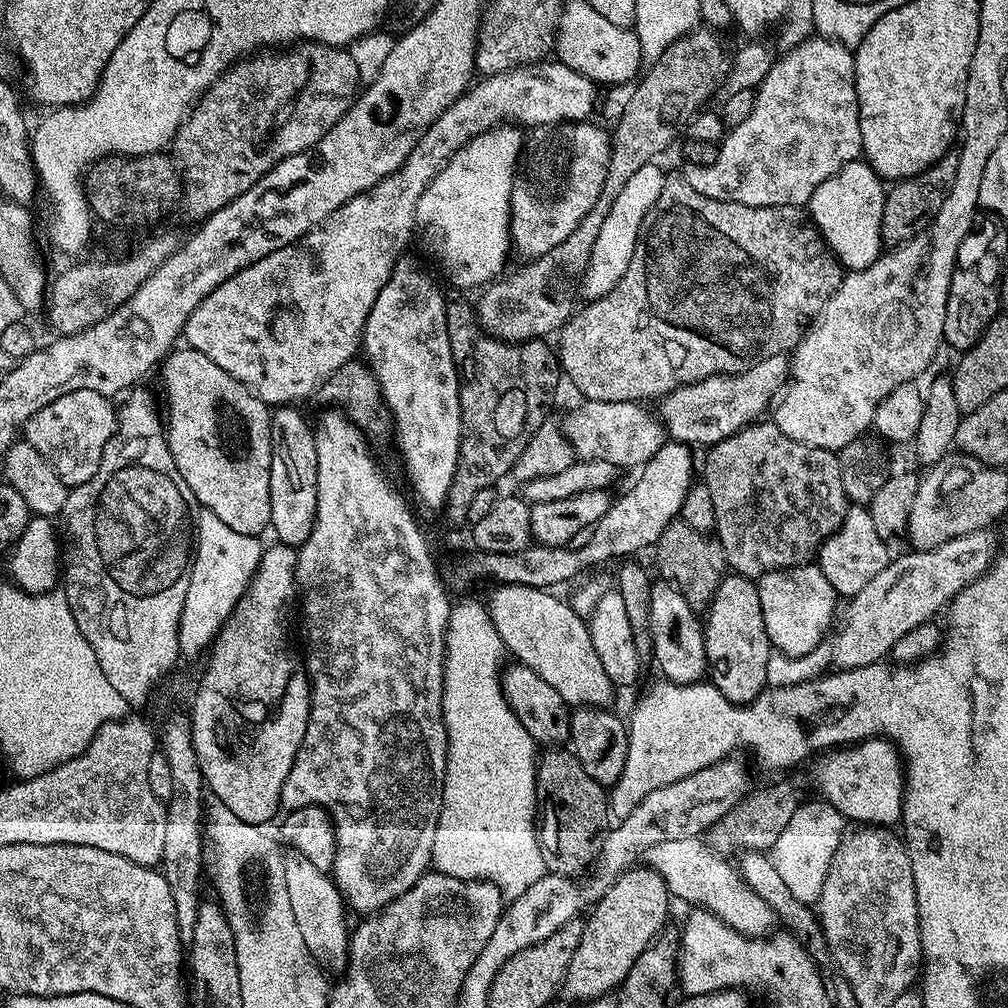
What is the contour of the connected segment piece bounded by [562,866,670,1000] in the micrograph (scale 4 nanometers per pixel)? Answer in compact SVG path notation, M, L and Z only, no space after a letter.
M633 866L621 873L605 896L587 913L588 921L585 922L584 928L579 929L578 950L574 950L574 958L570 958L570 966L564 975L562 996L568 1000L596 1000L607 992L615 993L630 974L634 962L665 929L668 900L670 901L670 893L666 882L652 868Z

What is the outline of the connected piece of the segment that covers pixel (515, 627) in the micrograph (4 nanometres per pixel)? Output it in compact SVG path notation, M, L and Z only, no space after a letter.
M501 584L493 587L486 607L505 649L543 678L570 706L603 708L611 705L614 685L594 650L585 617L573 610L567 599L551 596L551 591L530 585Z

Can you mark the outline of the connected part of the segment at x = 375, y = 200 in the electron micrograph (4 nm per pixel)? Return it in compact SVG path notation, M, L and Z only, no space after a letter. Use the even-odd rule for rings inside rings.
M551 62L533 63L523 67L516 67L511 71L485 75L483 78L477 79L475 83L469 87L467 92L463 92L463 94L460 95L459 98L426 129L426 131L424 131L422 138L414 146L414 150L410 150L410 154L404 159L402 166L394 174L382 178L382 182L378 182L370 190L366 190L362 194L350 198L350 202L346 202L338 210L334 210L334 214L327 216L317 228L310 229L300 240L295 240L292 244L282 246L282 250L274 250L274 254L266 254L266 258L262 258L258 262L246 266L241 272L234 274L226 282L222 282L222 286L218 286L213 290L209 296L197 306L194 310L194 314L190 314L190 318L186 322L182 336L186 341L187 347L198 350L202 354L206 354L206 358L210 358L210 362L214 362L214 366L222 366L222 370L226 370L226 374L238 378L238 382L242 382L245 386L252 389L263 404L269 406L288 406L293 402L300 402L296 400L302 399L303 396L310 395L312 391L313 395L313 393L324 385L343 364L349 363L349 361L355 357L352 356L355 352L357 355L358 349L362 344L366 318L370 314L370 306L374 306L374 298L378 298L378 290L382 290L382 286L388 281L397 260L405 255L407 248L404 247L407 246L408 239L411 238L412 232L414 236L414 229L417 227L416 207L418 206L418 198L422 198L424 187L427 186L446 165L448 165L450 158L454 156L457 150L462 146L466 146L473 136L476 136L482 131L491 129L501 122L515 122L520 126L525 126L524 124L536 124L532 126L560 126L565 122L580 122L585 119L584 112L590 111L592 103L596 100L596 88L598 88L597 81L582 75L578 70L574 70L570 67L569 64L563 62L555 62L556 64L550 63Z

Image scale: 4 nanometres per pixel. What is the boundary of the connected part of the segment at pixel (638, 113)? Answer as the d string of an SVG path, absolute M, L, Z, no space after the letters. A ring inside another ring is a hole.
M697 27L678 38L656 62L647 65L646 71L639 77L640 85L629 94L624 104L616 136L614 132L612 154L598 202L590 206L590 214L586 214L586 218L582 218L582 222L578 222L578 226L574 226L568 237L553 250L525 263L528 265L507 280L493 281L481 291L483 294L479 300L477 298L474 307L477 320L485 332L500 340L520 343L546 338L563 328L576 308L572 300L572 286L579 285L580 277L589 265L594 242L598 240L598 230L602 230L602 222L606 222L610 206L614 206L614 198L622 194L622 186L626 186L626 182L637 179L643 173L640 171L659 152L671 146L676 136L676 120L684 122L695 116L726 82L733 57L715 35L717 33L711 27Z

